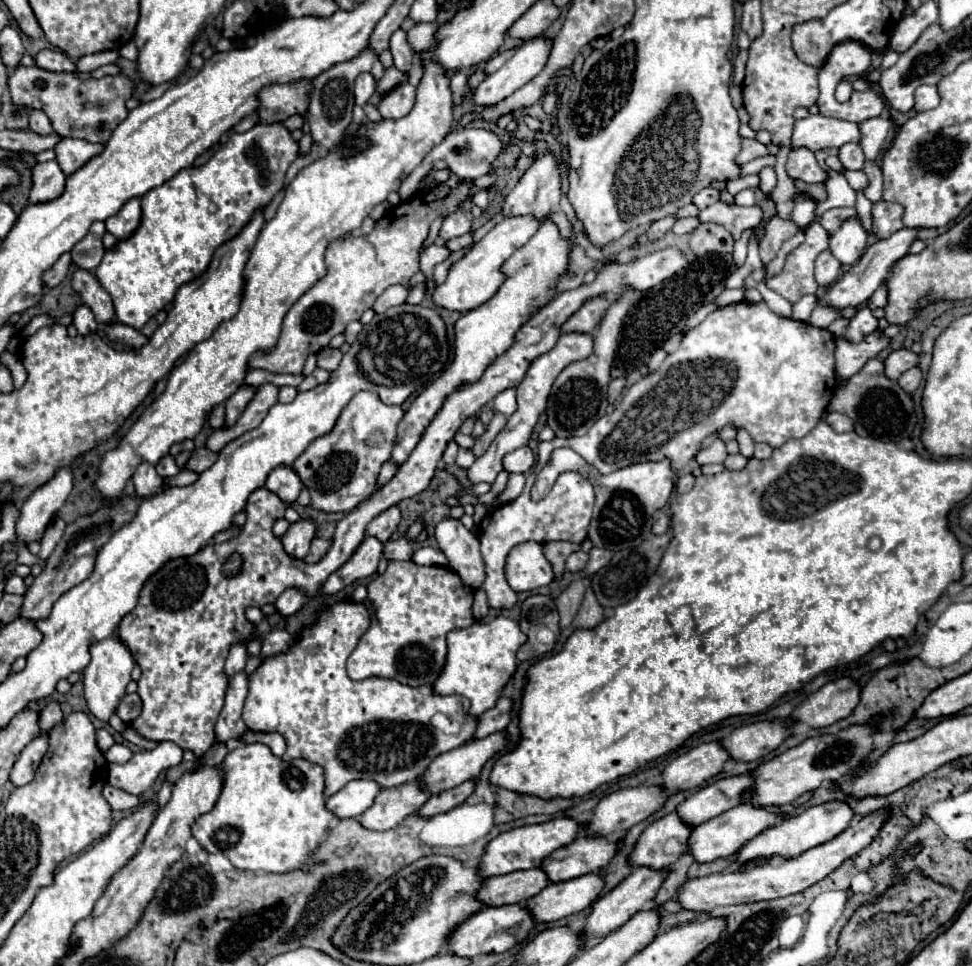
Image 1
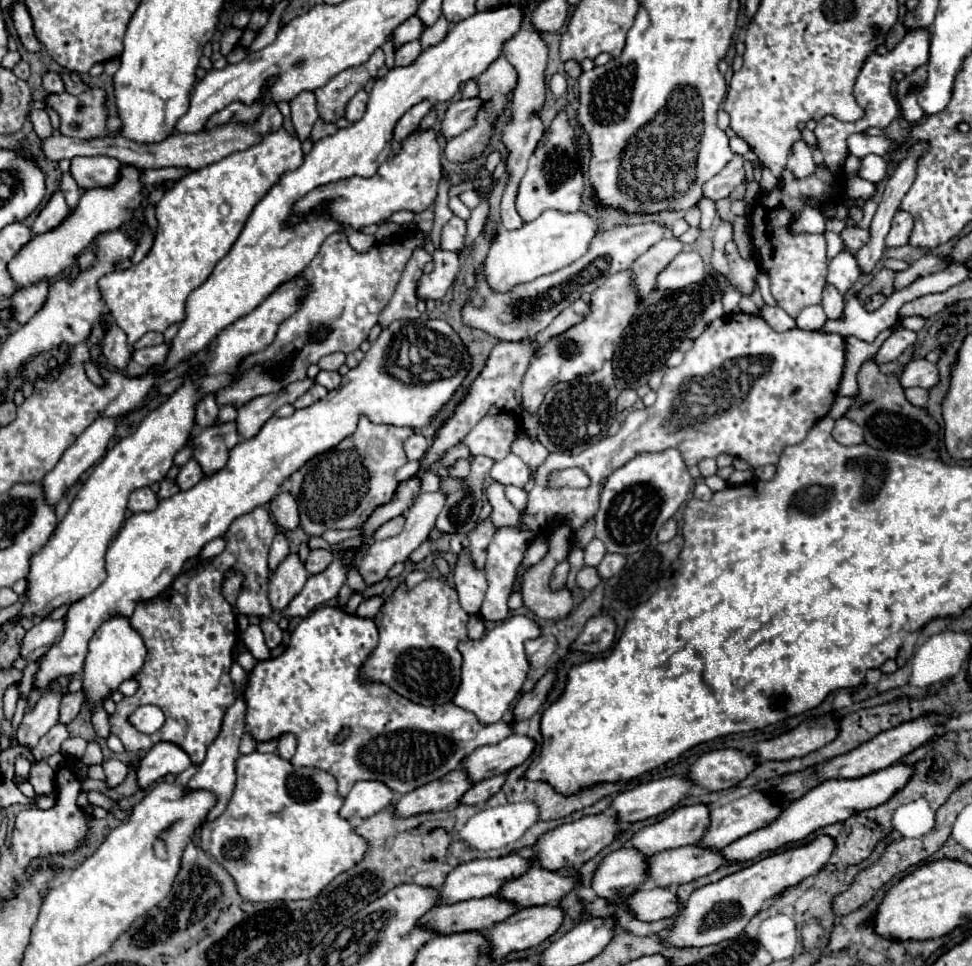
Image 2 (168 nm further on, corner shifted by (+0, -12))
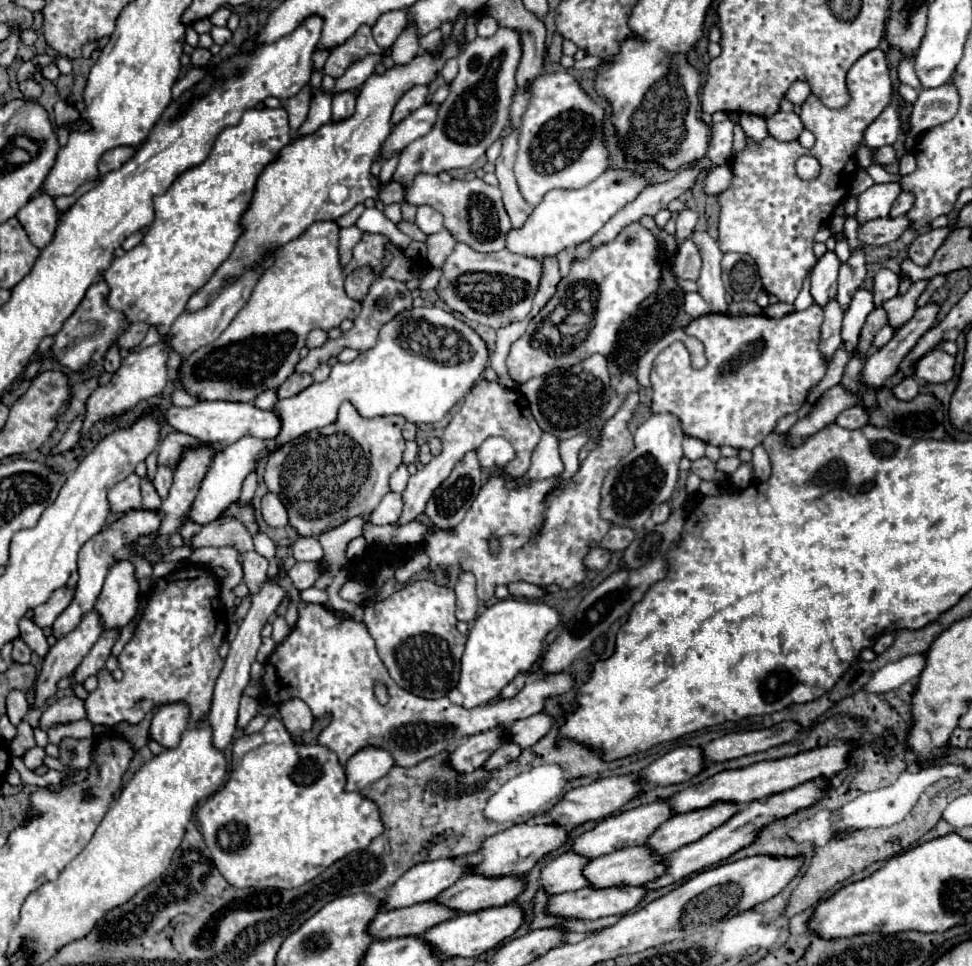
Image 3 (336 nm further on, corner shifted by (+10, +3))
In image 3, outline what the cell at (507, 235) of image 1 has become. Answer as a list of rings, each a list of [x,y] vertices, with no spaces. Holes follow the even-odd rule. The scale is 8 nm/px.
[[[607,170],[585,188],[551,190],[545,194],[541,204],[533,208],[523,228],[511,228],[511,232],[507,232],[507,250],[535,260],[541,260],[543,256],[557,256],[561,250],[589,240],[617,210],[635,200],[645,186],[647,184],[641,176],[633,176],[627,170]]]

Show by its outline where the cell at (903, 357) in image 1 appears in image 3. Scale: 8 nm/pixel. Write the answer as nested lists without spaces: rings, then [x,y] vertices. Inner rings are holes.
[[[939,348],[927,352],[919,364],[915,364],[915,378],[921,378],[925,382],[947,382],[953,376],[953,364],[955,358]]]

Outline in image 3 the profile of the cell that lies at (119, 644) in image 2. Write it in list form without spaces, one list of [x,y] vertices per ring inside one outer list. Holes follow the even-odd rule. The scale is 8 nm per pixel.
[[[117,562],[105,578],[103,590],[95,602],[95,612],[103,620],[103,630],[125,628],[137,610],[139,584],[133,578],[131,562]]]

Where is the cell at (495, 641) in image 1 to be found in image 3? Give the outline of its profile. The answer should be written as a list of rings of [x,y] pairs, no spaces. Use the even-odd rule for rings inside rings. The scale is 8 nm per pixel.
[[[499,600],[475,618],[467,634],[465,652],[461,656],[461,676],[457,690],[463,696],[463,708],[475,708],[495,700],[505,684],[517,672],[529,672],[541,656],[543,638],[561,620],[561,614],[545,602],[527,600]]]

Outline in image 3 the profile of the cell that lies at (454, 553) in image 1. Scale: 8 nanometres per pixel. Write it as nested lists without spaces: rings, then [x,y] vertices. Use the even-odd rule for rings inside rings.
[[[459,572],[455,582],[455,594],[457,594],[457,620],[471,622],[477,616],[475,576],[471,572]]]

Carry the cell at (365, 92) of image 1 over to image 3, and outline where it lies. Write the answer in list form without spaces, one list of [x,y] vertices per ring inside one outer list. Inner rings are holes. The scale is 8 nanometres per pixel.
[[[339,92],[333,96],[333,120],[349,118],[355,112],[355,94]]]

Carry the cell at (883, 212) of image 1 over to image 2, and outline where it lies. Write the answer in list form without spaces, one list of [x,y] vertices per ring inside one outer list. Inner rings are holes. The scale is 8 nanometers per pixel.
[[[897,211],[891,223],[891,231],[885,239],[887,247],[901,247],[909,241],[909,235],[913,231],[913,215],[907,211]]]

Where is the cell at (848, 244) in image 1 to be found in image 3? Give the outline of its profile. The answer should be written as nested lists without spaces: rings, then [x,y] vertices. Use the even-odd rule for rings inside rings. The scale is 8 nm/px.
[[[827,250],[817,260],[817,264],[811,272],[811,296],[815,298],[815,304],[825,306],[829,298],[835,298],[839,266],[841,266],[841,262],[833,250]]]

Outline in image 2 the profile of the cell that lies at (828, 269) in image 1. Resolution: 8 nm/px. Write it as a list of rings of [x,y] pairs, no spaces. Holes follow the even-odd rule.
[[[825,287],[823,291],[823,301],[821,301],[825,313],[829,319],[841,319],[843,317],[843,307],[845,307],[845,301],[843,301],[843,295],[835,289],[835,287]]]

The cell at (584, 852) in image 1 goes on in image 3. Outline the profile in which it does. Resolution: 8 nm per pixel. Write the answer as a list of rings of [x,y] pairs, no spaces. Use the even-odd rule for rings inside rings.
[[[473,872],[459,878],[435,900],[463,914],[511,904],[523,890],[525,876],[499,876],[499,880],[491,880],[491,876],[475,876]]]

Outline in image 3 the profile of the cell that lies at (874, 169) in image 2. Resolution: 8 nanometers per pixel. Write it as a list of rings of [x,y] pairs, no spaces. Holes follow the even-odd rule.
[[[883,146],[883,148],[875,150],[875,162],[883,164],[883,166],[895,162],[895,150],[891,146]]]

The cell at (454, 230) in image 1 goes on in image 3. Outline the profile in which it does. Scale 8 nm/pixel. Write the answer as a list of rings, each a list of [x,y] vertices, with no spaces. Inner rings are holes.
[[[419,206],[417,208],[417,220],[415,224],[425,232],[425,234],[435,234],[443,230],[443,216],[431,208],[431,206]]]

